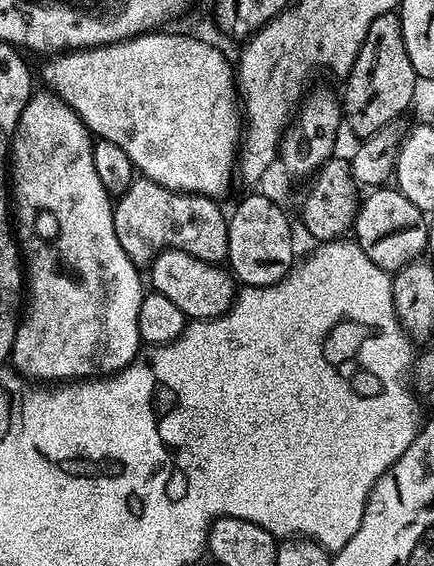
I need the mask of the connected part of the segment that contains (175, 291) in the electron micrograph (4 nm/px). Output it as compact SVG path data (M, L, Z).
M162 251L154 259L148 274L154 284L153 290L159 291L172 305L185 313L187 320L205 321L217 319L235 306L236 280L229 270L213 263L205 263L183 251Z

